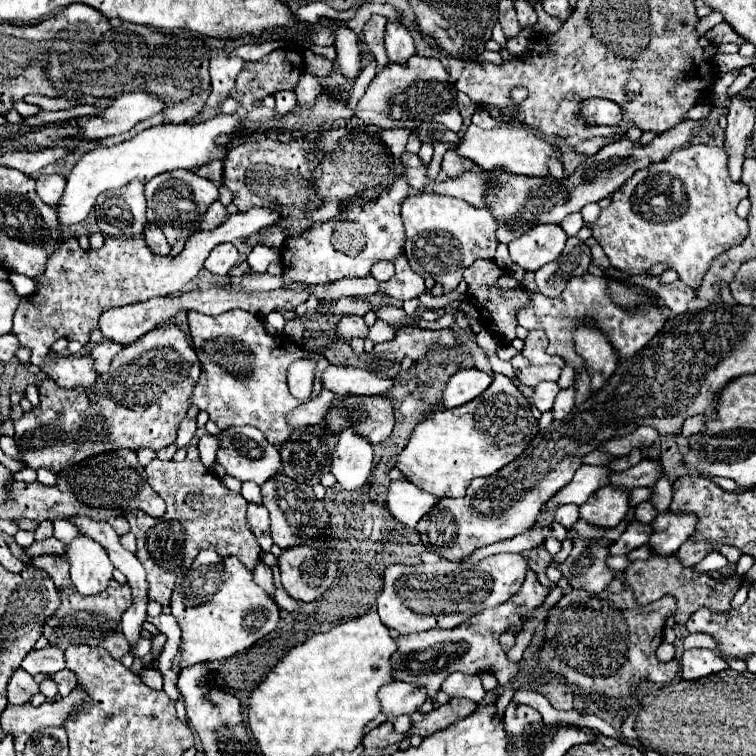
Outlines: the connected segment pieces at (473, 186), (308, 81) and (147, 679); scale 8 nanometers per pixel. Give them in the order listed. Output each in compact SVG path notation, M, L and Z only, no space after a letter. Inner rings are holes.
M476 170L476 172L464 172L462 176L448 178L444 182L434 182L432 192L442 194L442 196L454 196L462 198L468 204L482 208L484 206L484 196L486 196L486 184L488 184L486 170Z
M304 70L304 74L300 76L300 82L296 86L296 92L298 92L298 106L312 106L316 96L322 92L324 88L318 84L318 80L308 72Z
M146 668L139 673L142 682L155 690L163 689L163 677L158 670Z

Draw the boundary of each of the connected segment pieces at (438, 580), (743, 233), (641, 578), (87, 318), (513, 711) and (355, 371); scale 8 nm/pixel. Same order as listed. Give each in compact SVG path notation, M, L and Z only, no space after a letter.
M494 554L474 564L456 564L440 560L436 564L388 566L384 572L382 592L378 596L378 614L384 626L414 634L432 628L456 628L486 608L494 608L514 596L528 572L528 564L520 554Z
M686 146L662 162L638 170L622 188L610 194L610 206L604 208L596 222L584 224L600 242L610 264L628 276L646 274L654 264L666 264L678 272L680 280L690 288L698 288L712 260L732 246L738 246L748 236L748 222L736 214L736 206L748 196L742 182L732 182L726 170L724 150L720 146Z
M652 556L648 560L636 560L624 570L624 584L634 592L636 604L646 606L666 594L676 596L678 600L678 610L674 614L676 624L686 624L690 614L694 614L700 608L708 608L720 614L726 614L730 610L730 600L734 598L734 592L738 590L738 576L728 578L726 582L712 580L708 574L694 574L692 568L684 568L678 558L672 556Z
M250 208L246 212L230 214L218 228L192 234L178 256L158 256L142 238L106 236L100 250L82 250L76 236L63 238L56 252L48 258L46 270L34 278L36 292L20 300L14 312L12 334L18 338L22 348L30 350L30 362L40 366L50 346L60 338L88 344L90 330L98 326L98 318L104 310L142 302L154 296L178 294L202 270L202 264L214 246L234 242L238 238L246 240L264 226L274 224L278 218L280 214L270 208Z
M511 701L504 713L504 725L511 736L519 736L531 723L542 721L541 714L530 706Z
M328 366L322 372L320 380L322 380L322 388L338 396L346 396L346 394L376 396L390 390L392 384L396 382L394 378L378 378L366 368L354 368L354 366Z

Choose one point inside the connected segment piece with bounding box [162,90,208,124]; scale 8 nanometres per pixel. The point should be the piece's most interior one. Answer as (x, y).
(179, 113)

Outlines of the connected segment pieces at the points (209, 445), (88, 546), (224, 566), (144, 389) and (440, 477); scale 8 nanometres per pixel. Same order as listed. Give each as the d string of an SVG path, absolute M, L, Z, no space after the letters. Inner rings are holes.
M206 434L200 438L198 442L198 450L200 450L200 458L202 458L202 464L206 468L212 468L214 460L216 460L216 452L220 448L220 440L218 436L212 436L212 434Z
M74 538L64 554L70 562L70 578L80 594L100 594L112 580L112 562L106 550L92 538Z
M202 550L186 574L176 580L170 608L182 630L180 668L210 660L224 660L244 652L254 642L270 634L280 620L276 602L272 602L252 580L252 572L244 568L240 560L220 558L212 550Z
M166 322L144 334L140 338L140 344L136 340L120 350L112 360L110 370L96 378L96 386L92 390L60 388L56 382L44 380L40 384L40 404L30 412L24 412L22 418L14 420L14 440L20 448L22 462L34 470L48 468L50 472L60 474L64 468L104 452L116 452L122 448L128 448L132 452L150 448L158 452L160 448L166 448L176 440L178 424L182 422L182 418L186 418L192 390L198 378L200 364L196 360L194 348L188 344L184 332L176 324Z
M494 374L490 388L476 400L460 408L436 410L418 422L396 460L396 468L412 484L436 498L460 498L474 478L490 476L520 456L536 432L538 422L532 416L528 400L510 378ZM464 442L474 450L464 448Z

